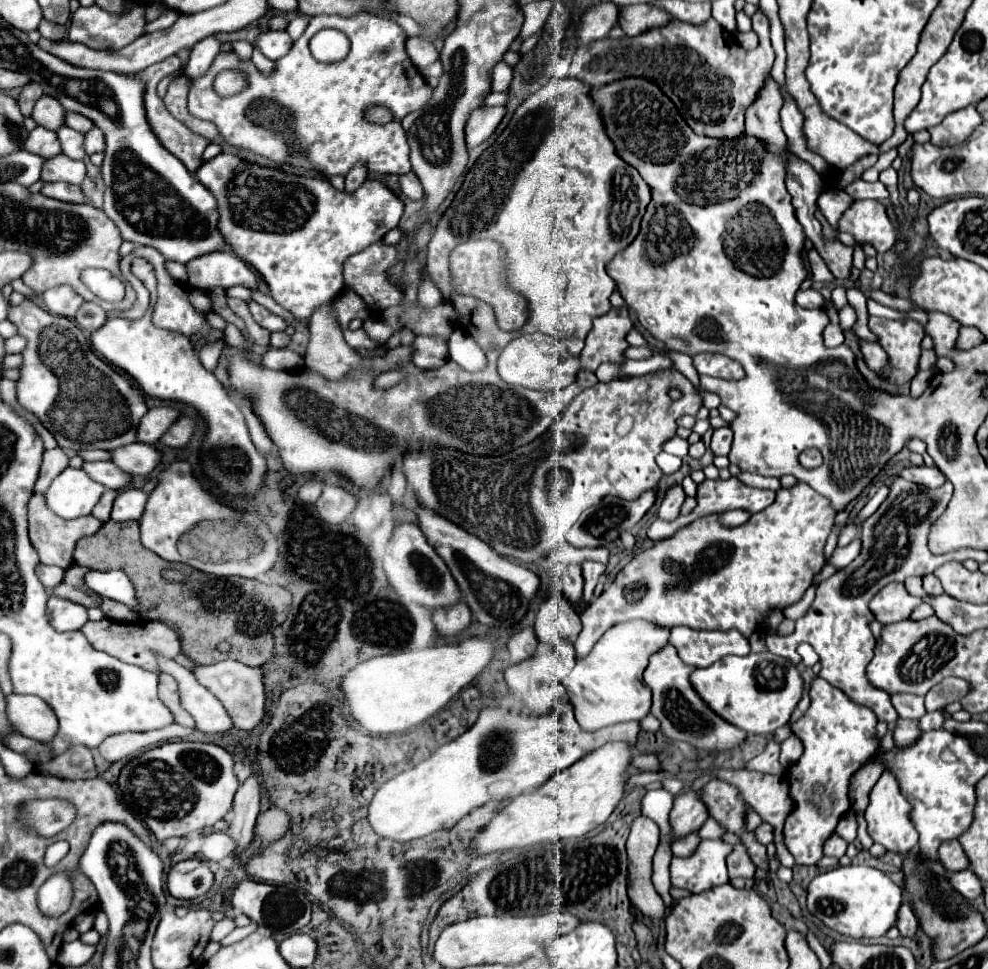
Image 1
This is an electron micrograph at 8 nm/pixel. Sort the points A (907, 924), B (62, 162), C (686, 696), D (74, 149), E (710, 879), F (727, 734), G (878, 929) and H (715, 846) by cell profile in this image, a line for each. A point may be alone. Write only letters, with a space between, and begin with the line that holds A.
A
B
C F
D
E H
G

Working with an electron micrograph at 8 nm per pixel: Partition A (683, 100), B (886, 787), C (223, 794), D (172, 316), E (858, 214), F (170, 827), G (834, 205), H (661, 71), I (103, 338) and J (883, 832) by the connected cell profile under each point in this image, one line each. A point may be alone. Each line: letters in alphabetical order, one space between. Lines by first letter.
A H
B J
C F
D
E
G
I

